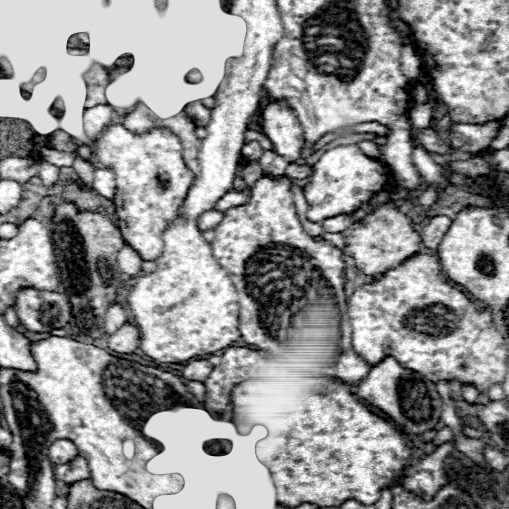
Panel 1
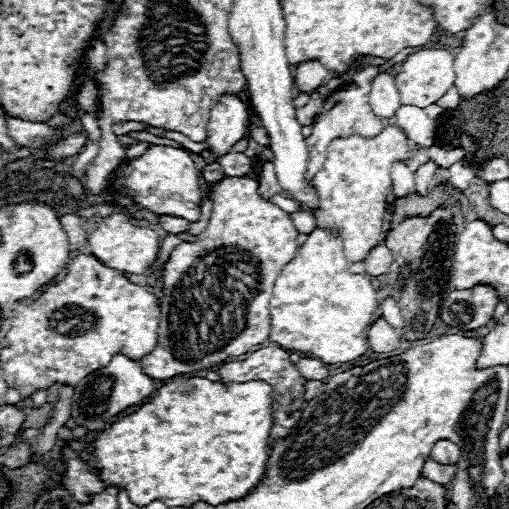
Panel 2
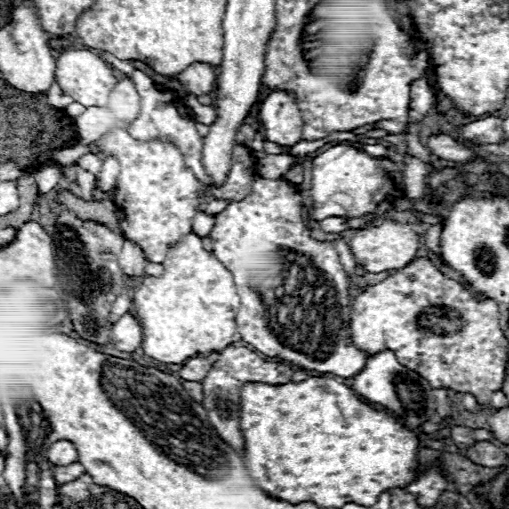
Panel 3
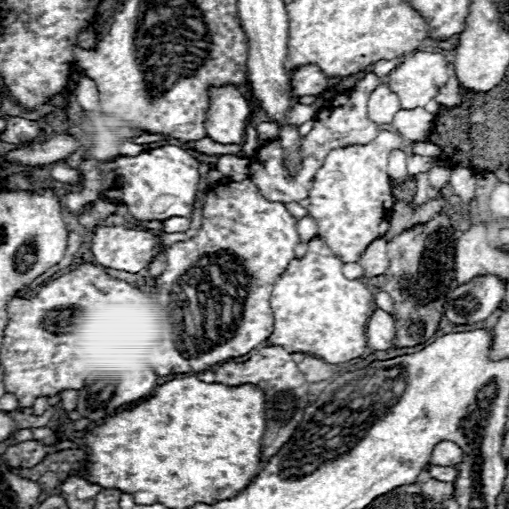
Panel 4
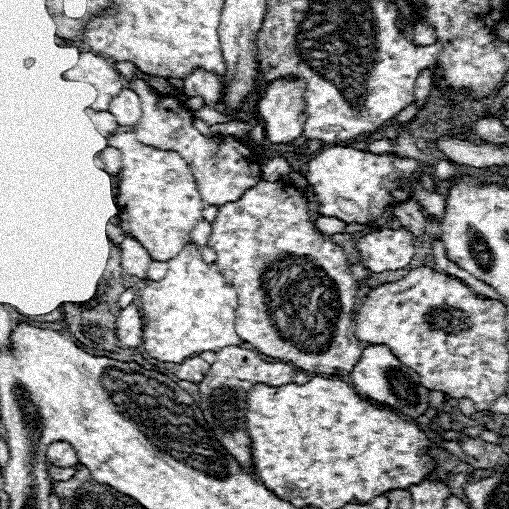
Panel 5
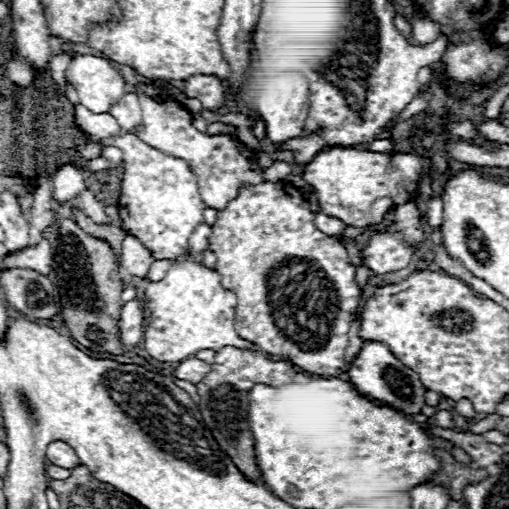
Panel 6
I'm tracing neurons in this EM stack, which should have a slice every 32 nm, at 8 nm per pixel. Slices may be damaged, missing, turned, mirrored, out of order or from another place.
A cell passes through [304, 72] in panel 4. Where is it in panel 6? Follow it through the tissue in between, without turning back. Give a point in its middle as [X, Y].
[208, 88]

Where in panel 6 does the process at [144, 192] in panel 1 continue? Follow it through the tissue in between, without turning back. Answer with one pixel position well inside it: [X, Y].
[160, 203]

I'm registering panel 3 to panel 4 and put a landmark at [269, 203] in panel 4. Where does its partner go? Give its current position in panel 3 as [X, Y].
[239, 203]

